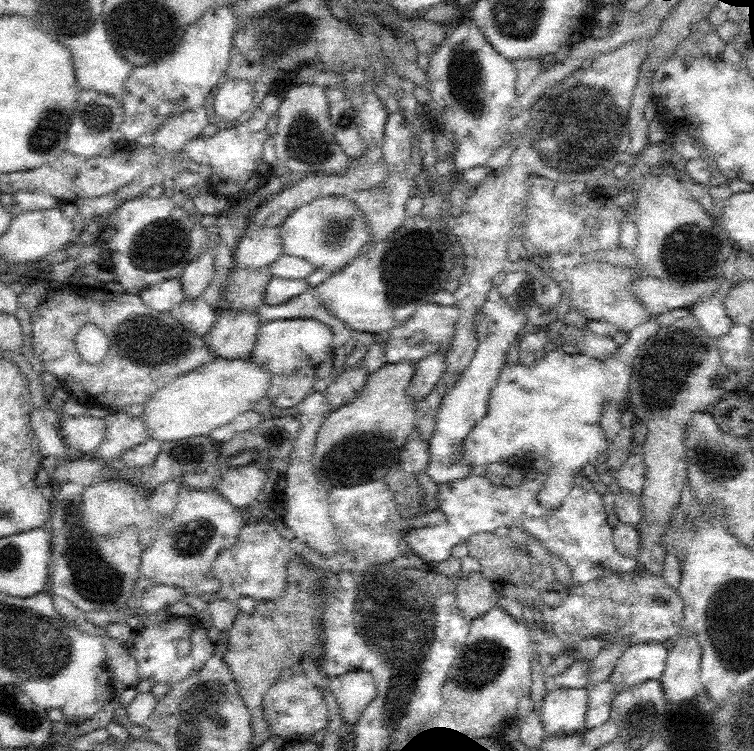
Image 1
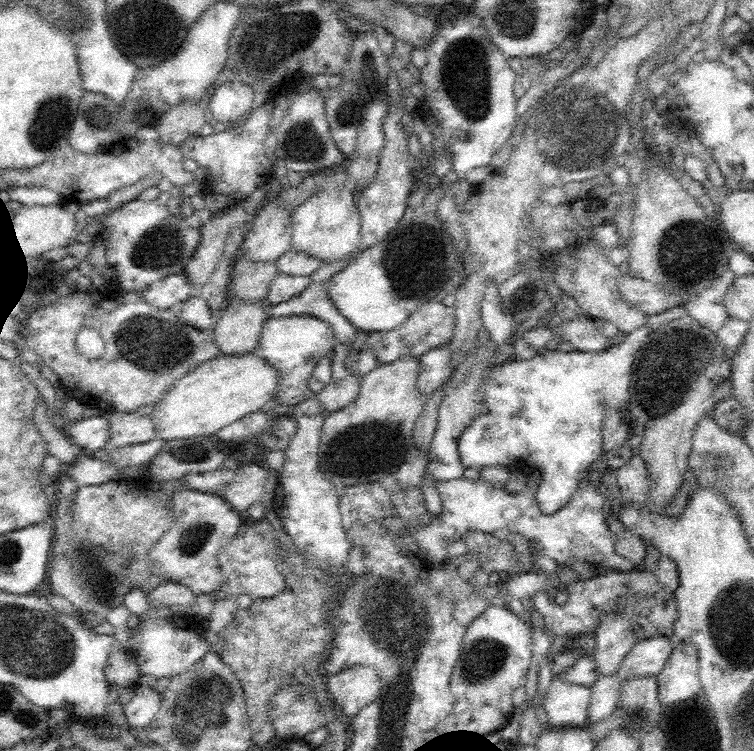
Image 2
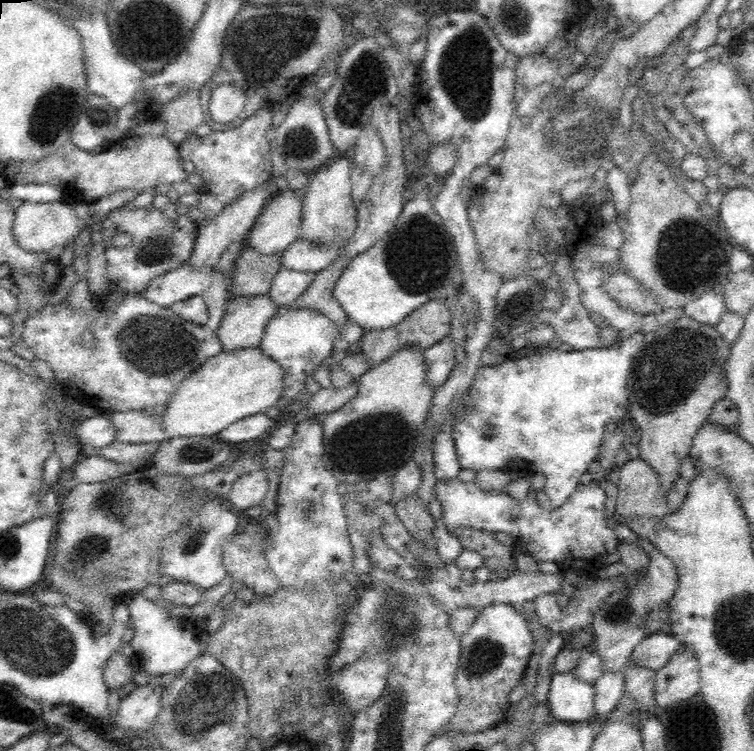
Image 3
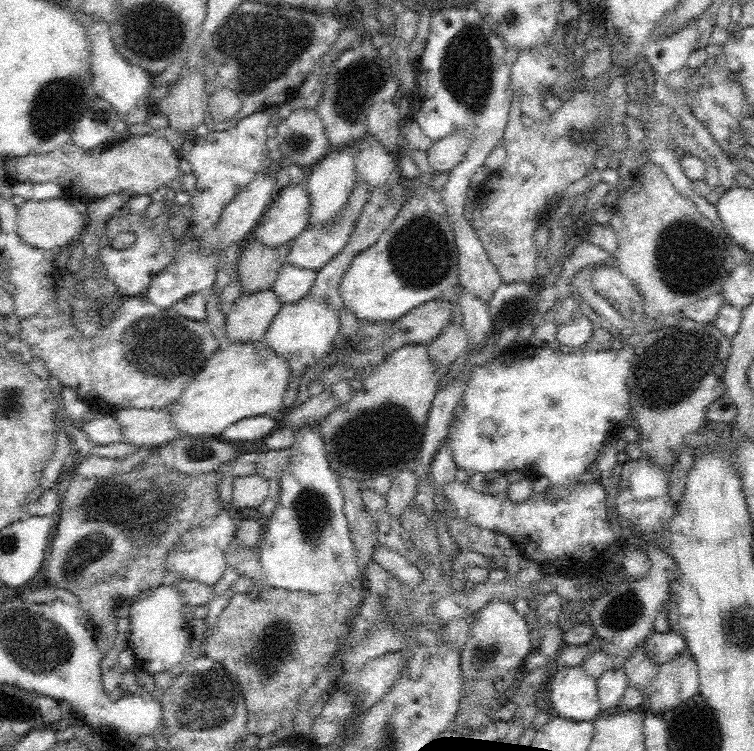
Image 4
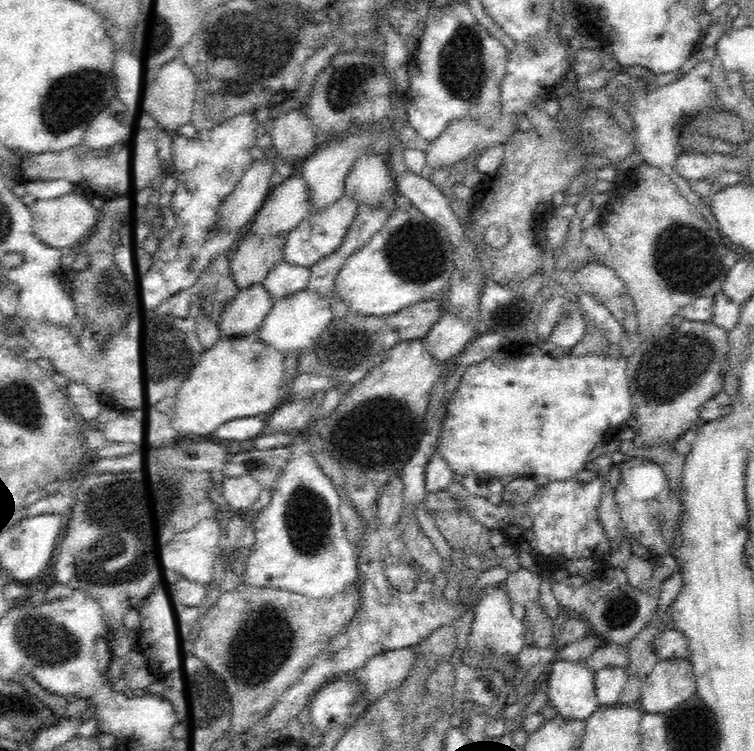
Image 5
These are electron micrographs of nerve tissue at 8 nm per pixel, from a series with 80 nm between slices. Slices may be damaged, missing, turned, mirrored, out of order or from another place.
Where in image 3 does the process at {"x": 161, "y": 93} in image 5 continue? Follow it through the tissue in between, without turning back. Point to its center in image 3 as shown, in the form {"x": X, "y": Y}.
{"x": 182, "y": 116}

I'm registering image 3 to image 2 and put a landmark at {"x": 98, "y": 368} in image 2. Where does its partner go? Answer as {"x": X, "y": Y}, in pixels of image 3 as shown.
{"x": 98, "y": 368}

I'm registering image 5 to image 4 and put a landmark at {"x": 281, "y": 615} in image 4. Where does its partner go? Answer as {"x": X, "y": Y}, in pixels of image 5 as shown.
{"x": 272, "y": 615}

